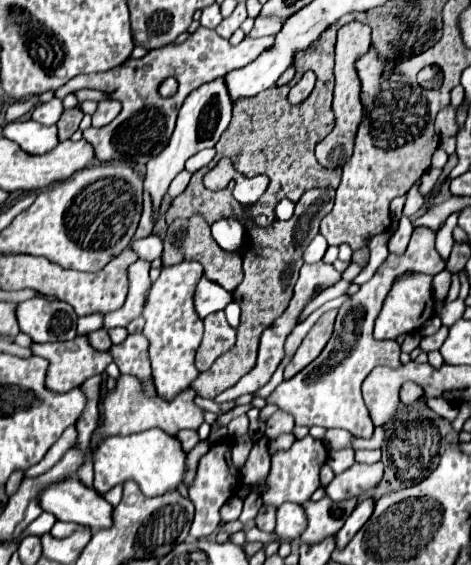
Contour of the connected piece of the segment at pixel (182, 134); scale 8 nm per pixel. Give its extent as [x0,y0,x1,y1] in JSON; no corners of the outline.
[144,78,232,212]

